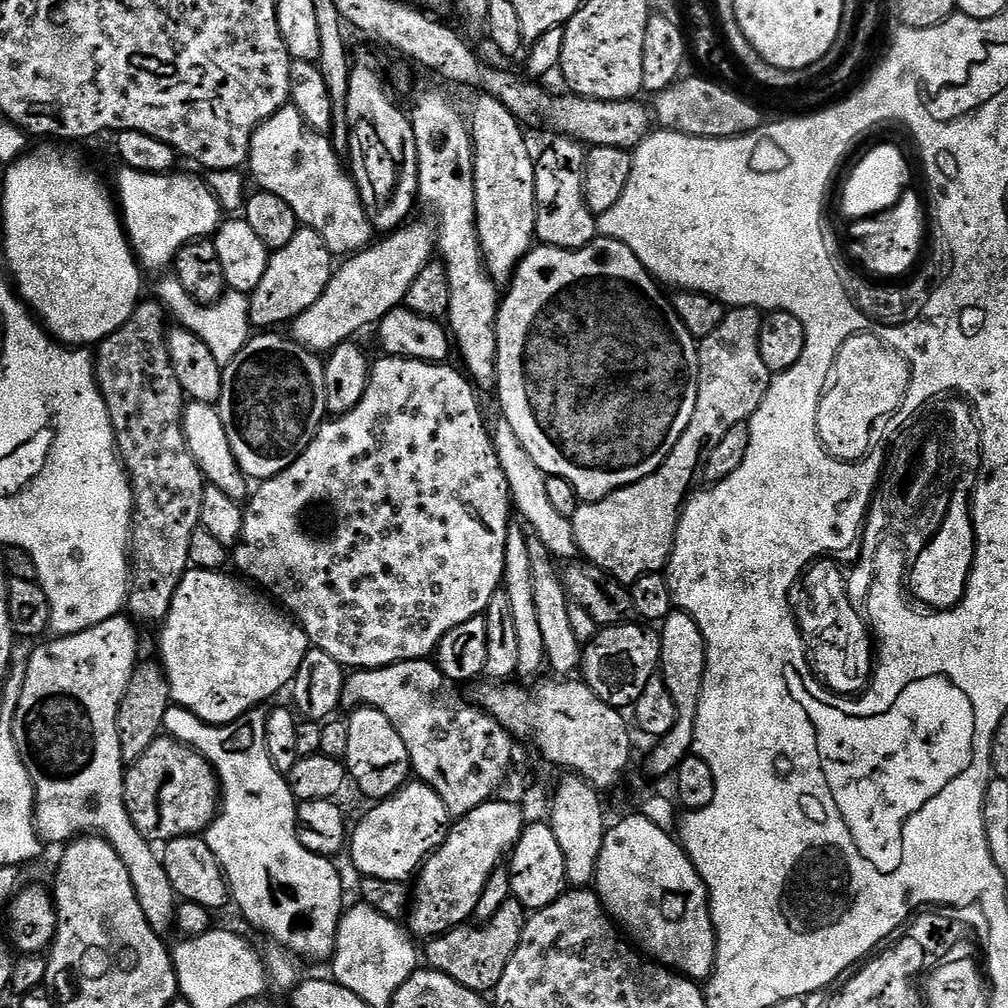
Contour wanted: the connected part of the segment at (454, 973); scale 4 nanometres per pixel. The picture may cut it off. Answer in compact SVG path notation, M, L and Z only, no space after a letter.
M510 898L502 906L502 910L494 914L494 918L479 926L468 922L443 932L441 936L431 937L427 941L428 949L423 949L423 959L427 967L433 968L435 972L446 974L446 978L454 978L458 986L466 986L481 994L491 993L498 986L502 974L506 974L506 966L514 950L520 945L525 919L526 910L518 901Z

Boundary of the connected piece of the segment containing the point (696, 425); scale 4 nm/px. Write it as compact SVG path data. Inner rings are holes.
M734 308L725 311L722 322L714 334L699 341L700 369L698 370L698 398L694 402L694 418L690 426L682 430L682 438L674 442L674 450L646 478L634 482L625 488L614 490L595 502L581 503L576 513L570 518L574 530L576 551L587 563L598 566L607 576L613 576L621 584L631 586L635 580L651 572L664 572L668 559L672 556L672 547L676 541L676 527L680 521L681 511L693 491L692 479L697 479L698 469L703 465L708 452L722 442L722 438L734 426L751 421L758 410L762 398L768 389L768 383L774 378L762 362L762 350L758 350L758 334L762 312L759 308Z

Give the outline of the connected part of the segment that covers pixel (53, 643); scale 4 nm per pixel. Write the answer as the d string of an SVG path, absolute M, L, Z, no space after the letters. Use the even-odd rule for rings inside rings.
M121 614L114 618L110 618L106 622L102 622L98 626L94 626L90 630L82 630L78 634L70 634L69 636L56 636L55 638L51 638L52 640L45 639L43 642L37 643L36 645L38 646L33 650L32 657L26 660L24 685L22 686L22 694L18 698L16 716L12 720L12 730L14 742L18 746L18 754L22 758L26 770L30 774L32 785L36 791L36 831L39 832L41 841L48 843L49 840L52 844L63 846L67 844L69 840L75 840L76 837L85 834L95 834L108 840L110 846L112 846L118 854L118 858L122 858L122 862L130 874L130 882L138 894L138 902L142 906L142 914L146 914L146 922L150 922L150 926L155 932L164 934L167 933L167 928L171 929L173 927L178 897L170 884L169 878L167 878L161 857L157 855L156 852L155 854L152 853L153 845L130 822L130 814L126 810L126 802L124 801L124 774L126 765L122 758L122 750L118 742L118 726L116 725L118 722L120 703L126 694L130 678L138 666L138 659L136 660L135 627L137 628L137 625L133 623L127 615Z

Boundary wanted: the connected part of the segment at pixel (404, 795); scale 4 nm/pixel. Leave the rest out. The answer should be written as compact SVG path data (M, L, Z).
M409 782L393 796L387 796L371 807L350 832L353 866L360 871L361 877L411 881L425 858L436 851L448 835L450 817L446 802L438 798L429 784Z

